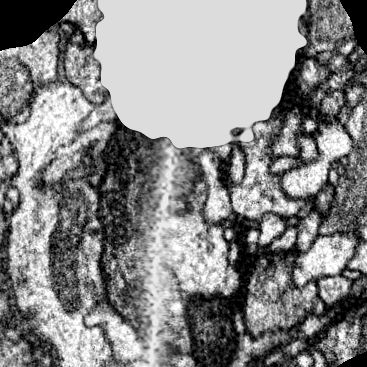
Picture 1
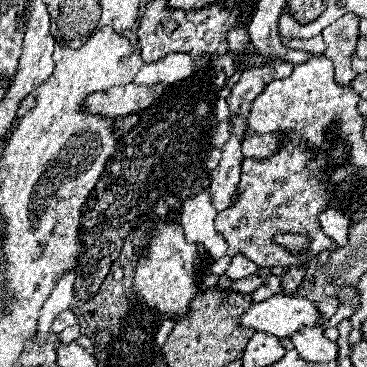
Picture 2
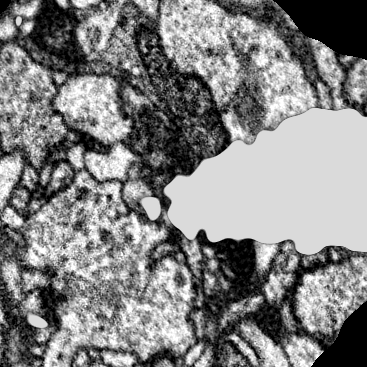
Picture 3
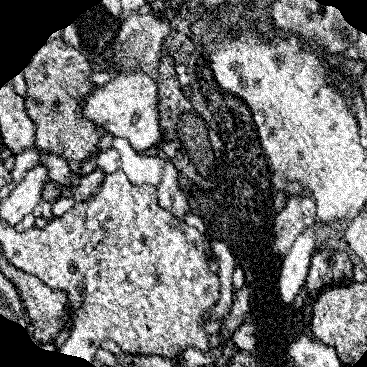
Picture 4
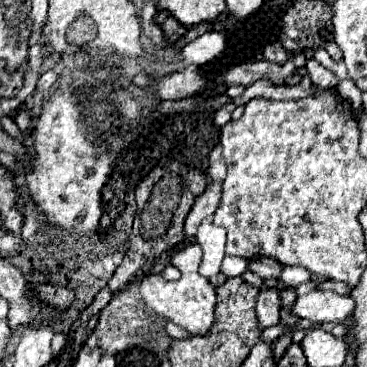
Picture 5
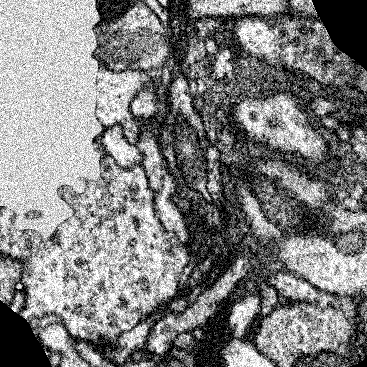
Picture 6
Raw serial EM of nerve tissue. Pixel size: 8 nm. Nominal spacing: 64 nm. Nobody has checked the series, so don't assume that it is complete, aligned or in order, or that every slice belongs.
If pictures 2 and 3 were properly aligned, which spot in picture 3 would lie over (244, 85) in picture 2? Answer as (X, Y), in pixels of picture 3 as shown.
(211, 280)

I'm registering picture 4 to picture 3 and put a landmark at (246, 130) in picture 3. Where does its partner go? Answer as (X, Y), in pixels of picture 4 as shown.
(284, 146)

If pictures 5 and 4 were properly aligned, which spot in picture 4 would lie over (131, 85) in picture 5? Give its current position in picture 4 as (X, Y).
(309, 206)

